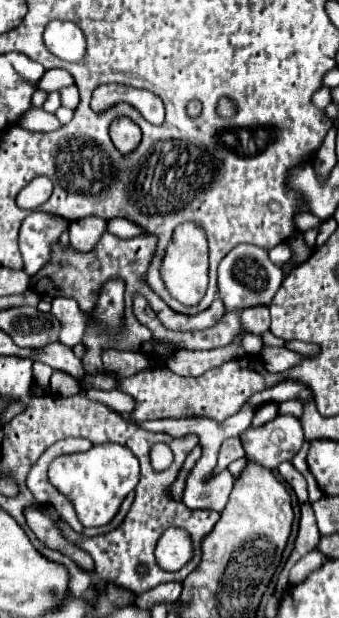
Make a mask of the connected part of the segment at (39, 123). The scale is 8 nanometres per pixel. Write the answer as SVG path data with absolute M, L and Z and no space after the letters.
M29 109L29 113L25 113L25 117L21 117L17 125L27 131L55 131L61 127L57 117L49 115L43 109Z

